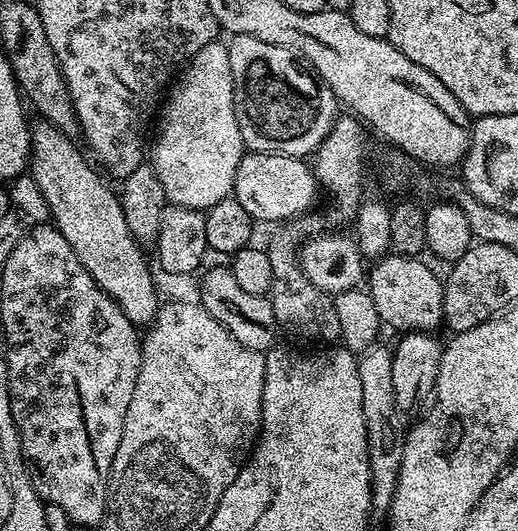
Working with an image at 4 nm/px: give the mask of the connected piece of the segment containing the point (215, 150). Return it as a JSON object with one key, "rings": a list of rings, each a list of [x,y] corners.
{"rings":[[[223,41],[206,44],[183,67],[182,76],[175,79],[174,85],[167,91],[162,113],[158,118],[160,135],[156,138],[156,147],[150,150],[150,165],[162,180],[162,192],[171,205],[208,211],[218,200],[232,194],[234,176],[238,164],[243,160],[246,147],[238,132],[238,120],[234,108],[234,84],[230,72],[230,52]]]}

